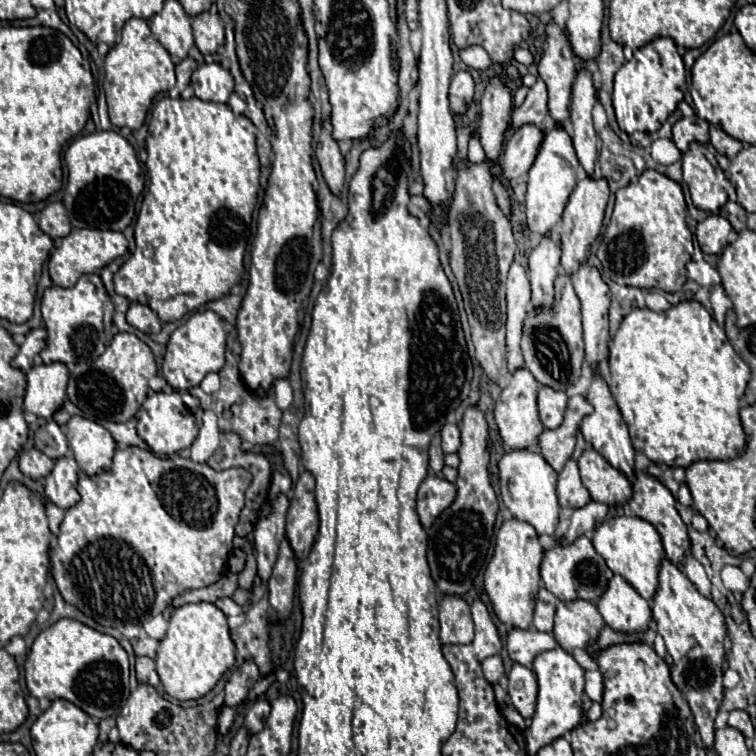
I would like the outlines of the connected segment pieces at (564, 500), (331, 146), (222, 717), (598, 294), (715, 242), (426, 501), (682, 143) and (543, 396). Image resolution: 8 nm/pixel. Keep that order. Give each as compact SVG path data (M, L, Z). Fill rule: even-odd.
M568 460L564 470L558 474L556 494L562 508L580 508L590 502L590 494L580 480L578 466L574 460Z
M326 124L322 128L320 142L316 146L316 160L322 168L322 176L330 188L330 192L338 196L344 188L344 160L342 160L336 140L332 140L332 136L330 136L330 130L332 130L330 124Z
M224 706L224 708L220 710L220 714L218 714L218 730L220 730L222 734L226 734L226 732L230 730L232 722L234 722L234 708Z
M588 262L572 274L574 290L582 302L582 326L586 342L586 358L590 368L596 368L608 356L608 306L610 290L600 278L600 272Z
M708 216L696 228L696 238L706 254L720 254L722 248L728 244L728 234L732 226L724 216Z
M428 476L418 490L418 516L424 528L430 528L456 498L456 486L442 476Z
M692 116L692 118L680 118L674 126L672 126L672 140L676 144L676 148L680 148L680 152L688 150L688 144L692 140L696 142L708 142L708 122Z
M548 386L538 388L538 412L540 420L546 428L556 428L562 422L566 408L566 394L562 390L554 390Z

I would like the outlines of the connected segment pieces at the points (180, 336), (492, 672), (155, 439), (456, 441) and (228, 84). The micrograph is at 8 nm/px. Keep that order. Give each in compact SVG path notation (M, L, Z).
M212 310L196 312L172 332L162 362L162 374L174 390L188 390L200 384L208 372L218 372L224 366L225 350L226 331L222 318Z
M490 656L482 662L482 670L484 670L484 678L490 684L496 684L502 676L502 658L500 656Z
M150 392L140 406L138 414L138 436L146 440L146 444L156 452L156 454L174 454L184 448L190 448L194 438L198 436L198 426L192 416L192 412L184 406L182 398L178 392L164 394L164 392Z
M446 422L440 430L440 436L442 436L442 450L444 454L450 454L450 452L456 452L460 448L460 430L456 424L450 424Z
M216 62L198 66L192 72L190 84L200 100L210 100L210 102L228 102L228 96L234 90L234 80L230 72Z

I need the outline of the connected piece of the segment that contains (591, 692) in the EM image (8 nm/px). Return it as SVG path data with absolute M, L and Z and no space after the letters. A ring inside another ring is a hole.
M588 670L588 672L584 674L584 678L586 678L584 692L588 694L588 698L590 698L592 702L600 702L600 700L602 700L602 688L604 688L604 684L602 684L602 674L600 674L598 670Z

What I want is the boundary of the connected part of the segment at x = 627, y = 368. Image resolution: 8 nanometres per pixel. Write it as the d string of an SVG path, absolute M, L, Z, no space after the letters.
M686 300L686 302L680 302L680 304L672 306L666 312L654 312L654 310L648 310L648 308L634 308L628 316L624 316L624 320L620 324L620 330L612 338L608 362L610 362L610 390L612 390L614 400L618 402L622 418L628 424L630 440L632 440L632 446L634 446L636 452L646 454L656 464L668 464L670 468L674 468L674 466L686 468L686 466L690 466L692 462L698 462L698 460L730 460L730 458L736 458L744 450L746 436L744 436L744 430L742 430L742 424L740 424L738 410L740 410L740 398L744 396L744 388L750 380L750 368L734 352L732 344L728 342L728 338L724 334L724 329L715 322L700 302Z

